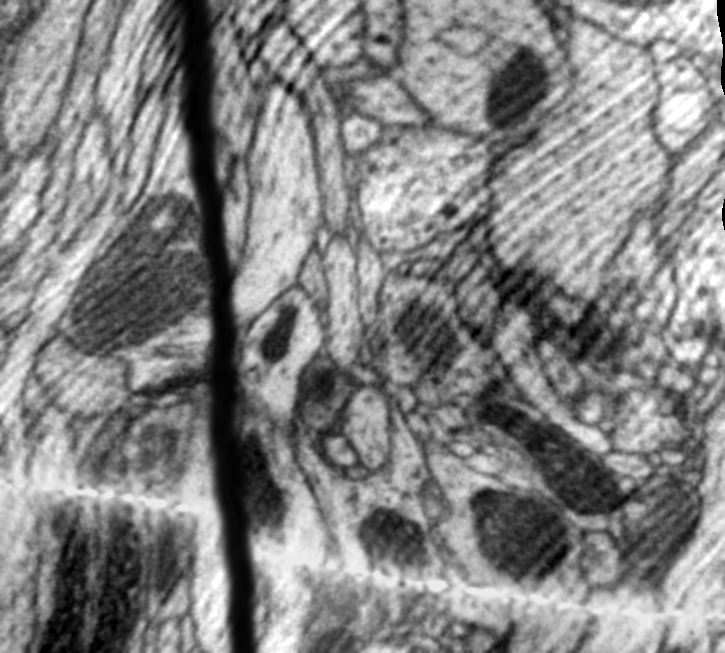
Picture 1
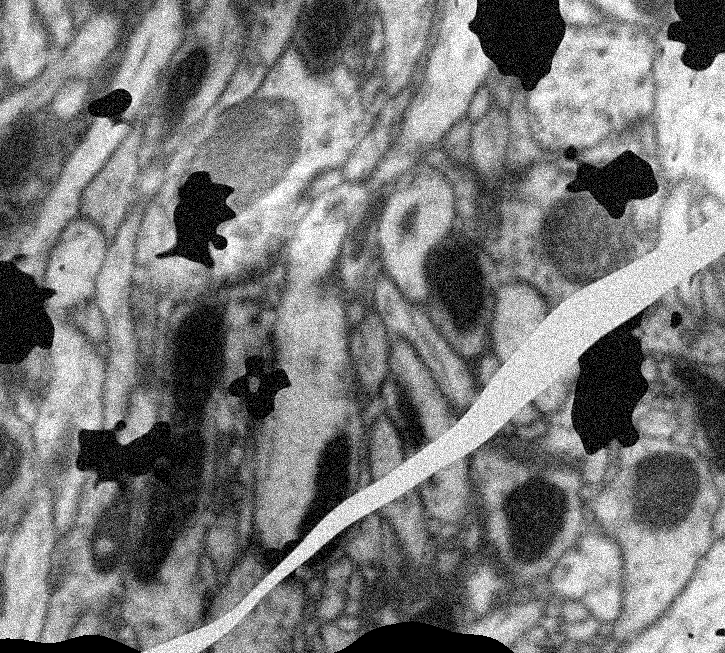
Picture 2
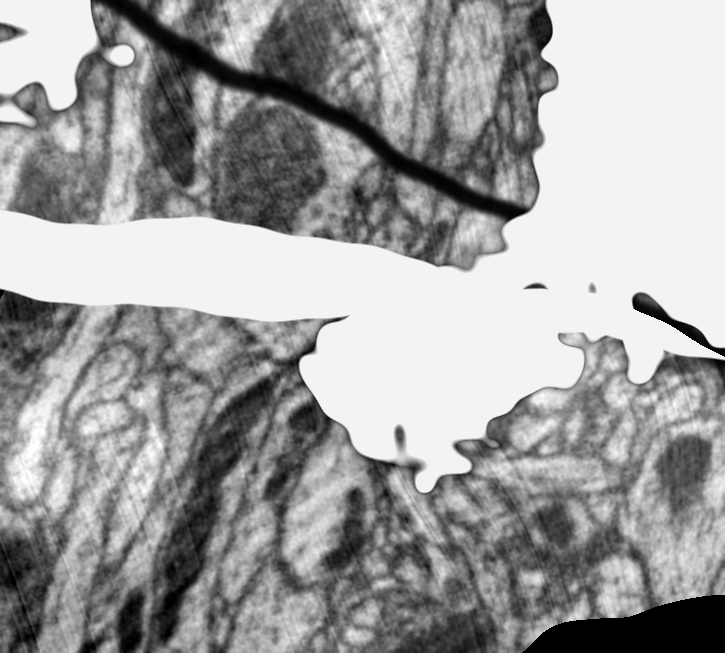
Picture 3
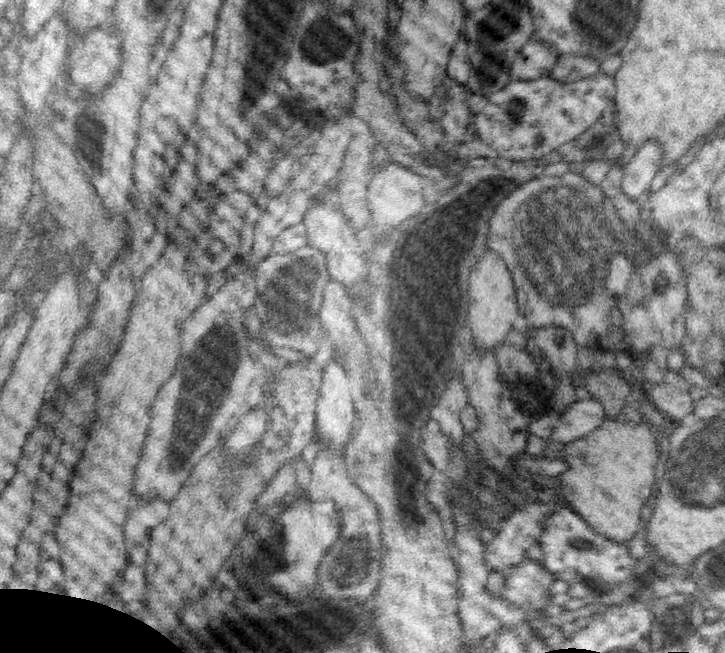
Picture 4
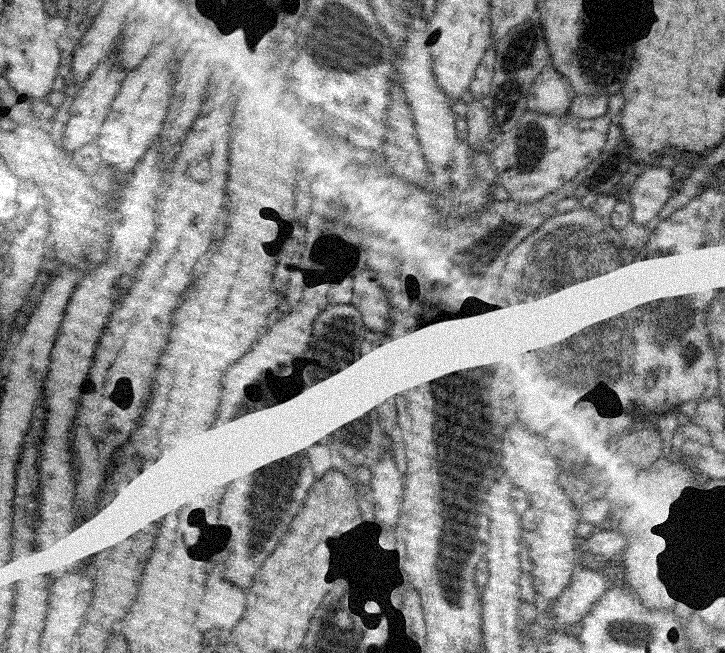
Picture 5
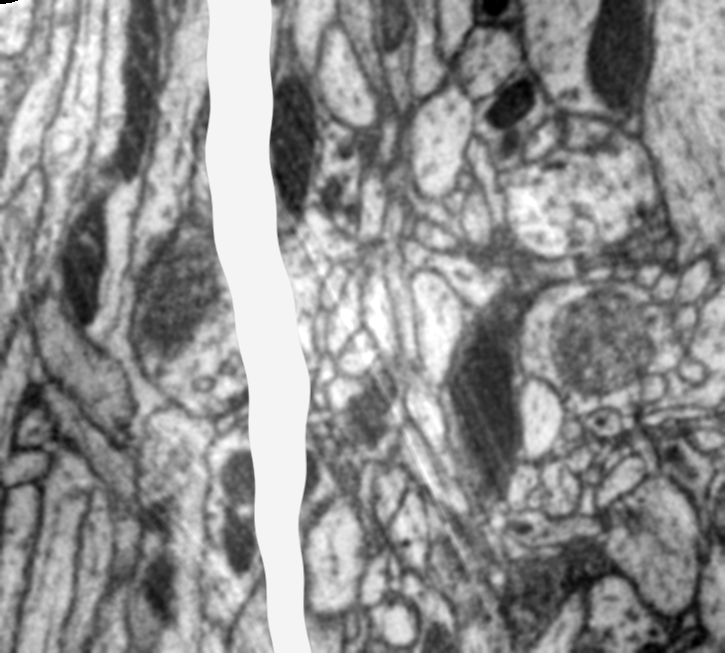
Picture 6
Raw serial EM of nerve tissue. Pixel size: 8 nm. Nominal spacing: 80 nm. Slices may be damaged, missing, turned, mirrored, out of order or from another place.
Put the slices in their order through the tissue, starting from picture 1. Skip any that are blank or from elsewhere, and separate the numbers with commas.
1, 2, 3, 6, 4, 5

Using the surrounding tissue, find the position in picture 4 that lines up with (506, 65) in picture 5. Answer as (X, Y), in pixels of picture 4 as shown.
(485, 35)

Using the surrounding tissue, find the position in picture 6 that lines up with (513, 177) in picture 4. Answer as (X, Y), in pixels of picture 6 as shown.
(551, 281)

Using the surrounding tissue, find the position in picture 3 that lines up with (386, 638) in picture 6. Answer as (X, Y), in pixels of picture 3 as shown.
(392, 578)

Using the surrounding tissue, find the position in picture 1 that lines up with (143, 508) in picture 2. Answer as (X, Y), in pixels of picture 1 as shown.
(91, 614)

